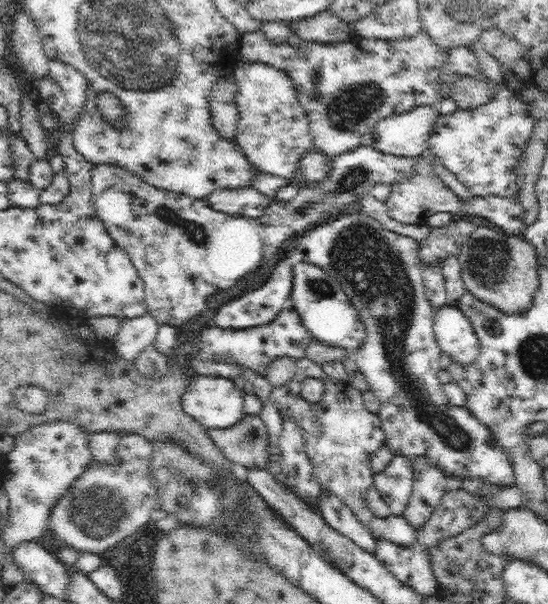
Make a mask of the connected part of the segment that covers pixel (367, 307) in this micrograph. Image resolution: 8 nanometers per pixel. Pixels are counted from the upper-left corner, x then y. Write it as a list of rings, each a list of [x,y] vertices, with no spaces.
[[[361,210],[345,214],[336,220],[333,218],[325,225],[302,232],[296,251],[303,254],[303,260],[320,266],[340,284],[366,328],[366,337],[352,357],[357,370],[367,379],[370,390],[379,399],[377,414],[385,433],[385,445],[395,455],[407,456],[409,460],[415,460],[417,456],[428,456],[448,476],[461,480],[481,478],[496,488],[515,486],[511,459],[499,447],[498,442],[495,442],[491,431],[466,406],[452,406],[437,378],[437,372],[442,369],[442,350],[433,330],[437,310],[433,309],[431,301],[425,295],[423,278],[426,266],[421,261],[419,246],[410,236],[387,230],[379,220]]]

